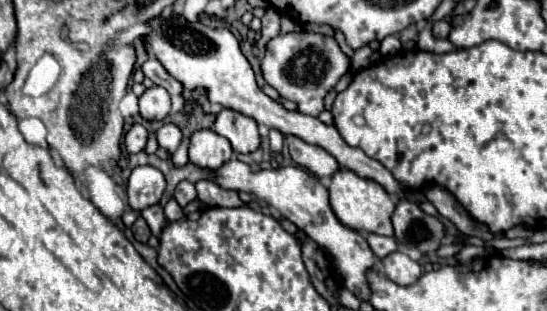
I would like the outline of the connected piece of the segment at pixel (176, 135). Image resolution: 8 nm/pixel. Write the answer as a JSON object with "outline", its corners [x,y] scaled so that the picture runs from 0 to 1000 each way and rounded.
{"outline":[[[300,399],[289,412],[289,463],[293,476],[303,476],[307,489],[322,489],[322,476],[333,457],[333,424],[322,399]]]}

